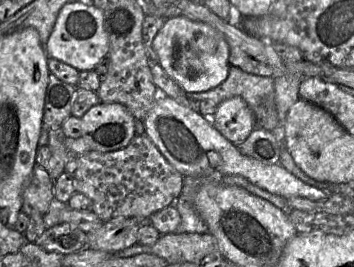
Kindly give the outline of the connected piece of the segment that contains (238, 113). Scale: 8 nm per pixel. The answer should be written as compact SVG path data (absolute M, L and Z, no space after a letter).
M239 96L219 103L211 122L224 138L236 145L245 141L256 128L253 110Z

